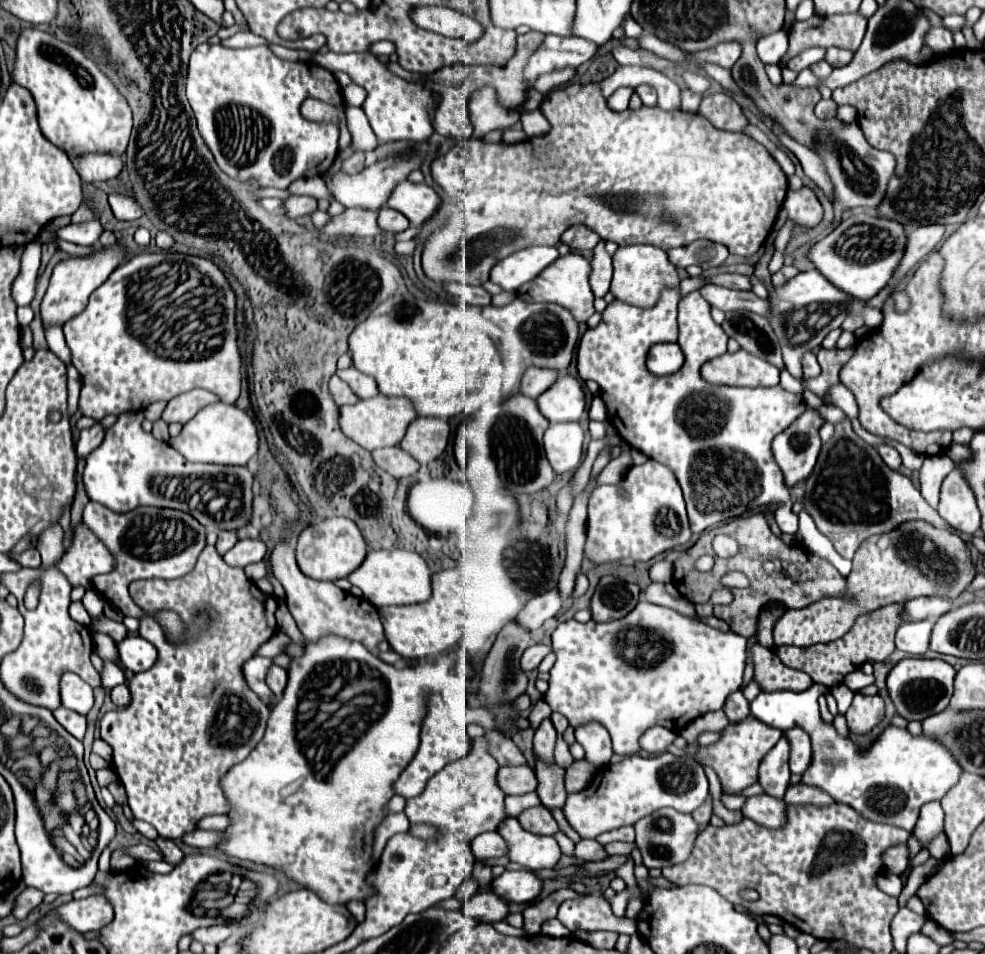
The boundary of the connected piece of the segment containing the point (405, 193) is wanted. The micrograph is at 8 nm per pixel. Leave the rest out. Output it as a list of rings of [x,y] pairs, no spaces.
[[[408,180],[404,184],[398,184],[386,202],[386,206],[402,212],[412,226],[422,226],[426,220],[430,220],[440,204],[442,200],[434,188]]]

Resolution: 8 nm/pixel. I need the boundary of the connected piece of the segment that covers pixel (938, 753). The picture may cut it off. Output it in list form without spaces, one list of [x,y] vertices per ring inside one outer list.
[[[812,684],[804,692],[760,692],[750,702],[750,712],[760,722],[786,732],[800,726],[812,738],[812,762],[802,774],[804,784],[812,784],[828,792],[836,802],[852,806],[870,822],[898,826],[908,832],[916,826],[920,806],[942,796],[956,784],[962,768],[952,754],[930,736],[912,736],[906,728],[888,726],[864,750],[848,736],[840,736],[834,724],[824,722],[818,710],[818,696],[824,686]]]

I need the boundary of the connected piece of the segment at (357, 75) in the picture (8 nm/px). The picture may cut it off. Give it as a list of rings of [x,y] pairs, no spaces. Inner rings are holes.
[[[316,52],[312,58],[316,64],[320,64],[322,68],[328,68],[330,72],[346,72],[354,84],[366,88],[368,98],[362,104],[362,110],[368,116],[368,122],[374,130],[374,134],[378,136],[380,142],[396,142],[396,140],[412,140],[412,142],[426,142],[434,128],[432,128],[432,116],[434,116],[434,108],[436,108],[436,98],[438,94],[428,90],[426,86],[422,88],[420,84],[414,82],[406,82],[398,76],[394,76],[384,62],[380,62],[376,56],[372,56],[370,52],[366,54],[334,54],[334,52],[326,52],[320,54]]]

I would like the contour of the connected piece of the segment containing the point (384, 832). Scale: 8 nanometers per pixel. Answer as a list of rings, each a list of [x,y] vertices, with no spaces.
[[[396,812],[396,814],[388,814],[384,818],[384,822],[376,828],[376,842],[374,842],[374,858],[382,854],[384,844],[388,842],[390,836],[398,834],[398,832],[406,832],[410,828],[410,822],[406,818],[404,812]]]

